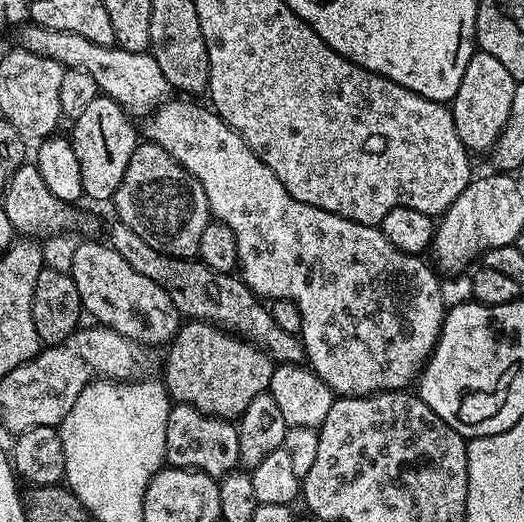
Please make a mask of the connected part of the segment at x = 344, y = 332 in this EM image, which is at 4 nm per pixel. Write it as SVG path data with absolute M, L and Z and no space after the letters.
M192 100L174 101L163 102L157 110L145 119L145 122L147 121L146 130L144 126L145 137L149 141L155 142L160 148L164 148L164 152L171 154L189 172L191 178L200 180L200 184L204 188L204 196L208 196L211 215L232 230L232 235L236 240L236 252L238 253L237 269L240 271L240 277L246 286L263 299L283 298L284 300L292 300L296 304L296 308L300 308L302 320L300 337L302 346L306 349L310 369L317 372L320 380L324 380L324 384L328 384L328 388L332 388L335 395L343 398L362 398L366 394L380 394L383 390L406 390L409 387L409 382L411 385L417 379L422 372L422 367L429 360L430 354L434 351L434 345L438 343L438 337L442 331L442 322L446 318L448 307L441 300L441 281L435 267L430 264L425 266L419 255L405 254L400 252L400 248L388 244L388 240L382 235L378 226L365 226L359 222L348 220L344 216L324 212L324 208L316 208L312 204L304 204L300 200L296 200L288 192L288 188L277 179L272 168L268 168L268 164L261 162L258 155L250 151L248 144L241 136L219 114L215 114L213 109L207 108L205 105L203 105L204 107L196 106L192 103L195 101Z

